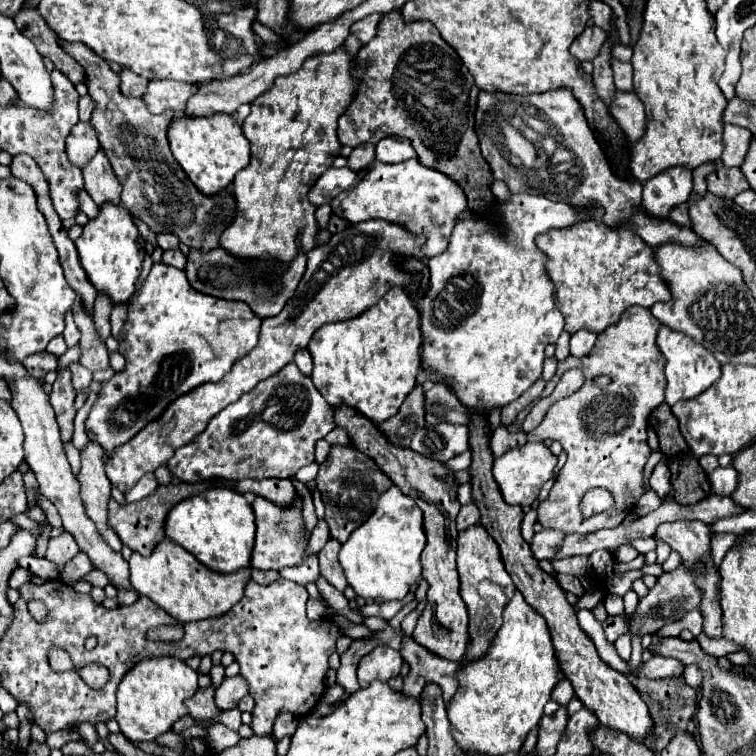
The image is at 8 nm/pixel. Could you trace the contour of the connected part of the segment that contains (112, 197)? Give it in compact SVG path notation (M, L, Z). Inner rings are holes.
M102 150L88 164L84 164L82 176L84 190L88 192L88 196L92 196L98 208L102 204L120 204L120 182L114 176L112 166Z

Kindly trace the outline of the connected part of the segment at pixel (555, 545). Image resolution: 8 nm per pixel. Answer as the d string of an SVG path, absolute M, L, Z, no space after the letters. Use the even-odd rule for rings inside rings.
M542 530L542 532L536 532L532 542L530 542L530 550L532 550L532 556L536 560L546 560L546 558L552 558L556 554L556 550L560 548L560 542L564 540L564 534L562 532L556 532L556 530Z

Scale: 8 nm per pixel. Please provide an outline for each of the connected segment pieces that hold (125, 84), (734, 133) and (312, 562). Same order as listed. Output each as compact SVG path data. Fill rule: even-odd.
M128 68L122 70L122 74L120 74L120 90L122 90L122 94L140 98L146 92L146 86L148 86L148 80L144 76L132 74Z
M726 126L726 130L724 130L724 146L726 148L722 154L722 164L740 168L746 158L746 152L750 148L750 140L752 140L750 130L740 128L740 126Z
M312 554L302 566L290 568L290 570L288 570L288 568L286 568L286 570L280 568L278 574L283 578L288 578L288 580L294 580L294 582L308 584L308 582L314 582L316 576L318 576L318 562L316 562L316 558L314 558L314 554ZM282 572L284 572L284 574L282 574Z

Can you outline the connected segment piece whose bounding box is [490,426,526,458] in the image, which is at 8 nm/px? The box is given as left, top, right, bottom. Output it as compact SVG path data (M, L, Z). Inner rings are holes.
M498 426L498 430L492 434L490 438L490 448L494 452L494 458L502 456L504 452L512 450L512 448L518 448L520 444L526 442L526 434L524 432L514 432L510 434L504 426Z

